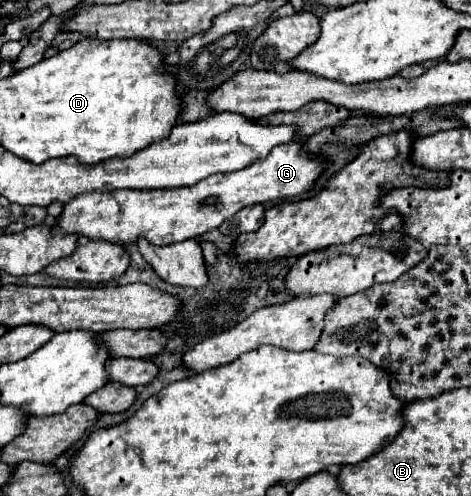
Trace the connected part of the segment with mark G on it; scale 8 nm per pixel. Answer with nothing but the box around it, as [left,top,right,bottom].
[55,140,327,246]

